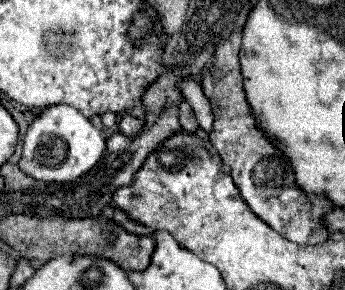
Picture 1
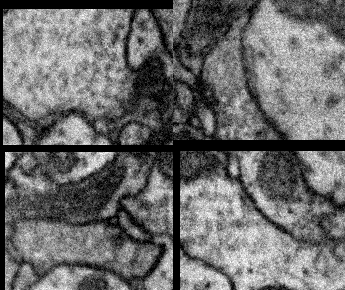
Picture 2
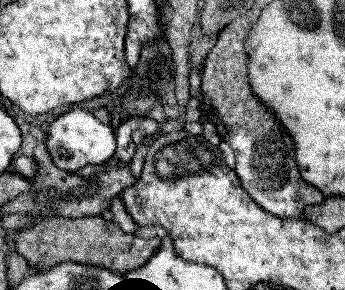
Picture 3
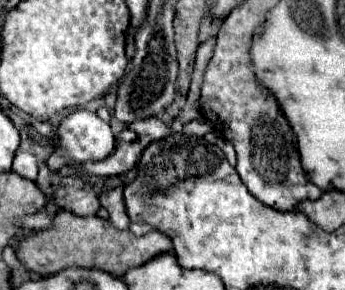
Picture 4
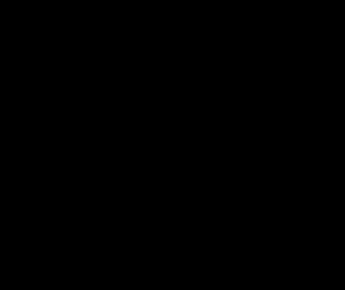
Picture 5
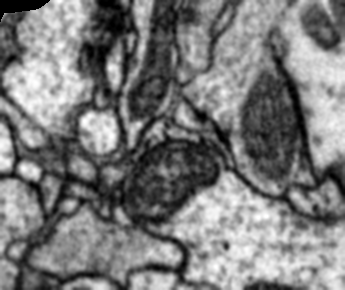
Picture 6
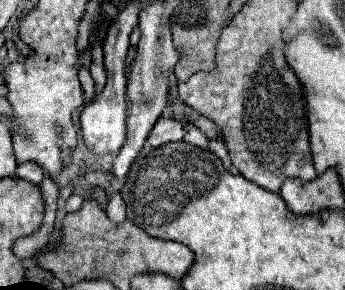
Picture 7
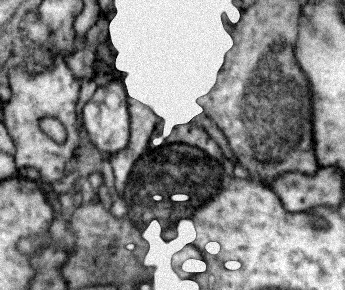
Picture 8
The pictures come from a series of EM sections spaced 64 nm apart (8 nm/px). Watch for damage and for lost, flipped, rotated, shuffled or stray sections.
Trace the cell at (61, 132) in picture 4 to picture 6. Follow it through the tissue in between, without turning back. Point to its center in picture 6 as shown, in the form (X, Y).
(98, 130)

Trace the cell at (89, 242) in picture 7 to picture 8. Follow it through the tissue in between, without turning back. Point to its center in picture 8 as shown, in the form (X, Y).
(108, 251)

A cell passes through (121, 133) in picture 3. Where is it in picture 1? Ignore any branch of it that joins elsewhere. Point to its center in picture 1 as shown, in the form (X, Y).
(129, 124)

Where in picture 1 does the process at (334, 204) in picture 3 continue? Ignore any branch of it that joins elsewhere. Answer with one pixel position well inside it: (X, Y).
(339, 220)

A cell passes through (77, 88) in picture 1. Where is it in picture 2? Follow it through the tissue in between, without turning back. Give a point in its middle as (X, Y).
(62, 50)

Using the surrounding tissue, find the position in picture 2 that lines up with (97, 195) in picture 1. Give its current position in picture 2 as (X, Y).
(101, 201)

